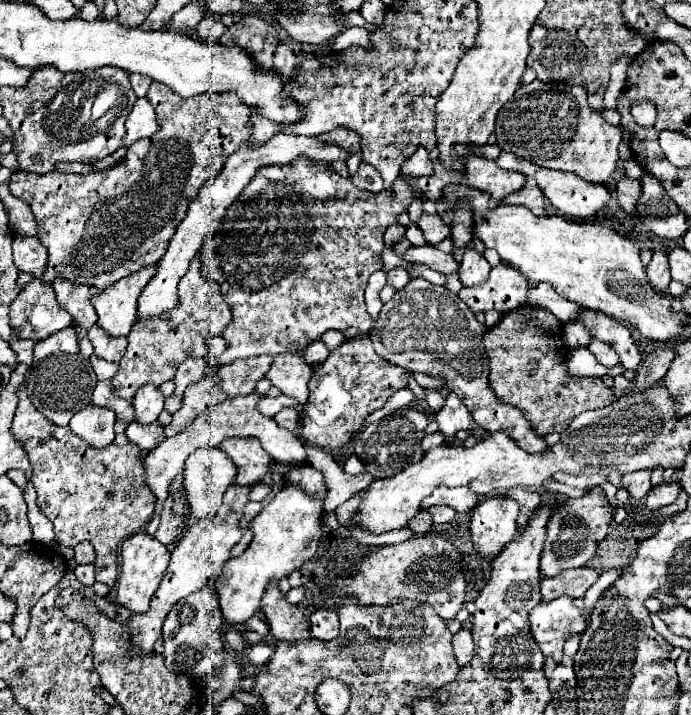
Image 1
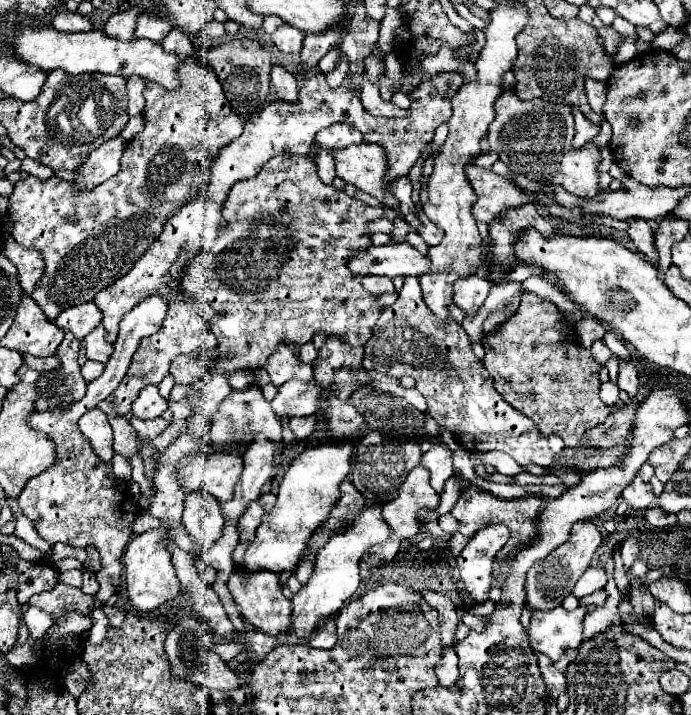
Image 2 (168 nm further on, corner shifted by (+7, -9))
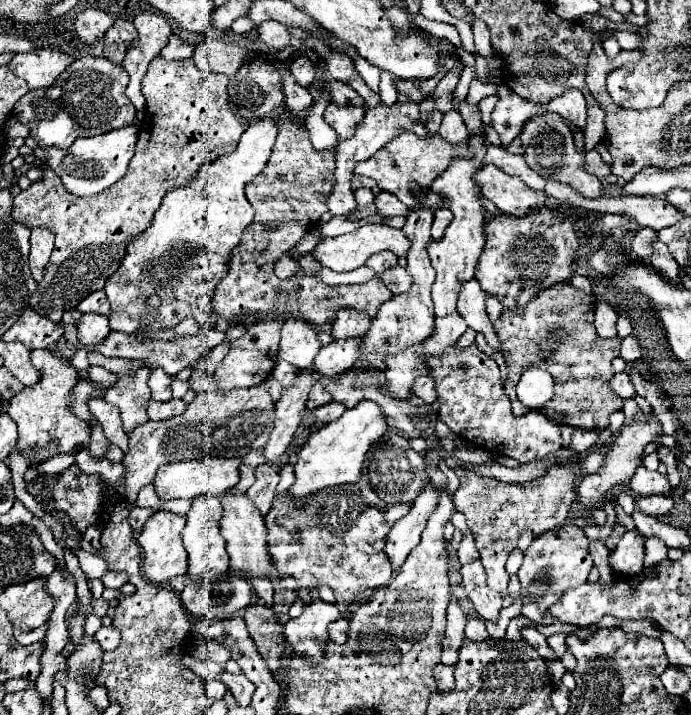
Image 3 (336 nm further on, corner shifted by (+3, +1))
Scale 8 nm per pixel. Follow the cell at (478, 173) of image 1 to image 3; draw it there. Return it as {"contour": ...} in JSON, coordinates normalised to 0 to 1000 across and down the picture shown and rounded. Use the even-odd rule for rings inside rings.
{"contour":[[[705,229],[687,241],[687,255],[696,271],[716,283],[716,288],[734,302],[760,302],[789,288],[789,271],[768,266],[754,249],[725,241],[719,232]]]}

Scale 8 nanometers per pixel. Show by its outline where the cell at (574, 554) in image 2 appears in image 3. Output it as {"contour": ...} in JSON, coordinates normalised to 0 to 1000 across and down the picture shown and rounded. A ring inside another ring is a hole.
{"contour":[[[818,733],[800,744],[792,744],[768,758],[768,764],[760,769],[760,783],[748,800],[754,814],[754,859],[771,867],[774,873],[800,873],[800,859],[795,850],[812,836],[812,831],[821,822],[838,820],[849,814],[852,797],[858,792],[858,780],[852,778],[852,755],[844,747],[841,738],[829,733]]]}

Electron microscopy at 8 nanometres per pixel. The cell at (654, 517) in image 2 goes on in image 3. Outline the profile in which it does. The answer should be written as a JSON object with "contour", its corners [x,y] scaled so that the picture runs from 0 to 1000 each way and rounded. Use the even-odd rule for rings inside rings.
{"contour":[[[925,694],[922,710],[939,722],[959,722],[974,710],[971,694]]]}

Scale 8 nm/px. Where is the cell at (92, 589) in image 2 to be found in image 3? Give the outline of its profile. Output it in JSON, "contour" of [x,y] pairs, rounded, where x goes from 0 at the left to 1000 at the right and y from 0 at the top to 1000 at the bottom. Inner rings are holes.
{"contour":[[[155,800],[155,806],[146,808],[152,822],[175,822],[178,817],[187,814],[187,806],[181,800]]]}

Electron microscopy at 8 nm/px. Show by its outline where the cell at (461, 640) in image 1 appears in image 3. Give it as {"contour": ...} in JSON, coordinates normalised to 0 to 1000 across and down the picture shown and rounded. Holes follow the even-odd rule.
{"contour":[[[635,929],[632,934],[627,934],[627,945],[632,951],[632,968],[635,971],[647,971],[658,962],[658,948],[656,948],[656,937],[658,934],[647,934],[644,929]]]}

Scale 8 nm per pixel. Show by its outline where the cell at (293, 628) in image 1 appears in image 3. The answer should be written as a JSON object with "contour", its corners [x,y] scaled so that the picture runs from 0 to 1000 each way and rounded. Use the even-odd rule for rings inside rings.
{"contour":[[[329,685],[320,697],[320,708],[323,708],[323,722],[317,727],[320,733],[320,750],[329,758],[331,766],[331,778],[334,778],[334,797],[355,803],[363,800],[372,808],[389,808],[389,811],[401,811],[401,800],[395,797],[395,789],[389,783],[389,772],[386,772],[386,741],[384,741],[384,730],[378,716],[372,713],[372,708],[357,697],[357,691],[340,691],[337,685]]]}

